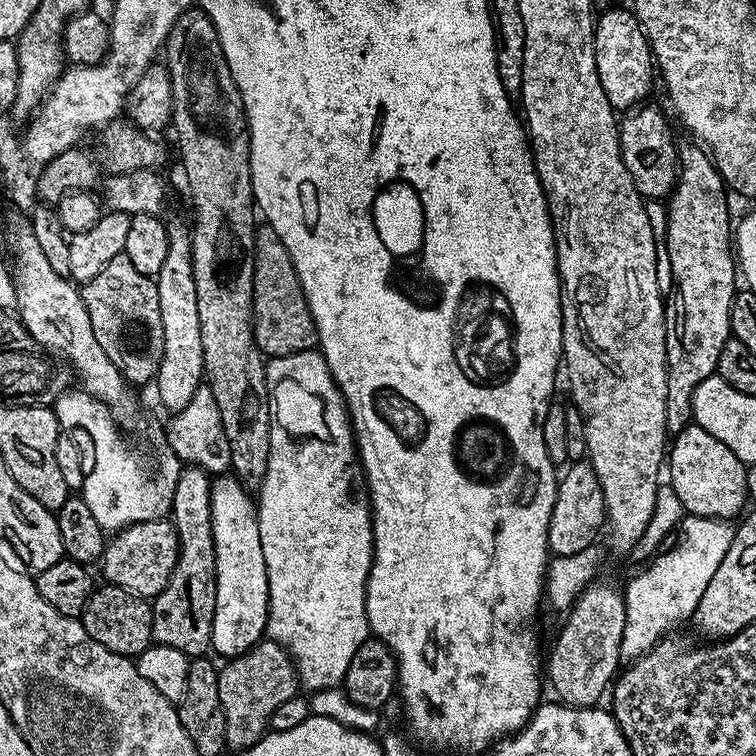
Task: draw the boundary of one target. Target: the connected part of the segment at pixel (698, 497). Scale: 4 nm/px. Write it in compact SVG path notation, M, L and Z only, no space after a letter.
M695 422L675 433L666 452L666 476L674 494L678 494L681 509L689 516L731 521L732 516L739 517L745 511L744 504L749 503L748 468L730 446L722 446L714 434L706 434Z

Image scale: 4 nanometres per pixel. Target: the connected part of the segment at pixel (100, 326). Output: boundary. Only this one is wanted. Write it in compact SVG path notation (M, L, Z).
M121 254L106 264L102 274L83 285L84 305L94 326L98 346L106 350L106 358L123 374L129 385L140 380L140 340L163 341L162 314L158 310L158 290L155 279L134 270L134 262Z

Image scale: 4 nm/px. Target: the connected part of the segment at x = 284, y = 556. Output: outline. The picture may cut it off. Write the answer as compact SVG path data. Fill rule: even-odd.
M309 350L298 354L273 356L265 363L266 382L268 383L268 413L272 419L270 426L270 462L266 470L266 478L258 489L258 530L262 538L262 554L266 558L266 574L268 575L268 626L267 639L281 644L292 657L296 666L296 674L301 685L304 684L312 692L320 692L323 688L339 689L344 682L344 675L350 666L358 646L369 639L370 629L366 614L366 582L372 569L372 510L370 493L364 479L364 468L358 462L356 438L352 434L352 422L348 419L348 405L338 390L324 357L319 351Z

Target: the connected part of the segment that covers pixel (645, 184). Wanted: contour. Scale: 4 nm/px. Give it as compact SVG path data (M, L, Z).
M652 102L637 104L629 108L619 117L620 149L622 162L626 162L626 170L634 182L634 186L645 201L659 200L672 195L676 187L676 179L680 173L678 158L678 140L672 137L672 128L660 108L655 108Z

